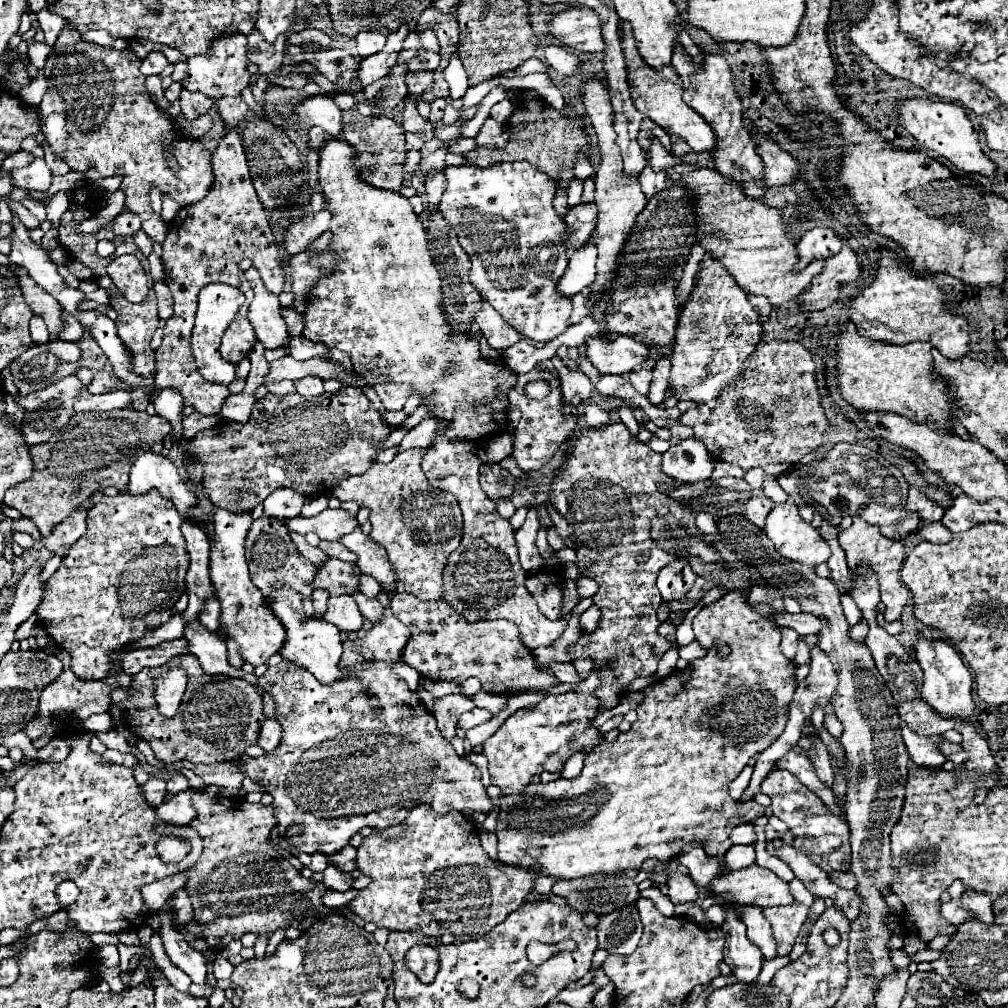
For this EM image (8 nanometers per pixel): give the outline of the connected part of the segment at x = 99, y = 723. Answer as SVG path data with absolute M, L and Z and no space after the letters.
M101 713L101 715L89 717L87 721L83 721L81 729L93 731L93 733L105 733L105 731L111 731L111 715L109 715L109 713Z

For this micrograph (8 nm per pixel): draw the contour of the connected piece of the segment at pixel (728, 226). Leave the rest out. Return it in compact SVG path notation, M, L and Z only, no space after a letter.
M653 139L651 147L649 147L649 165L653 171L665 171L667 179L671 183L677 183L685 189L689 189L693 205L695 205L695 223L697 223L697 231L695 231L695 243L703 245L703 249L713 257L719 259L723 263L723 267L735 277L737 285L745 291L749 291L751 295L763 295L769 299L771 305L781 305L787 299L795 299L803 289L809 287L811 279L823 269L825 261L813 261L807 269L803 269L801 273L793 273L793 265L797 263L797 247L795 243L791 243L791 239L787 237L785 229L787 225L781 223L781 215L777 209L763 205L759 199L751 199L747 197L741 187L729 179L723 179L715 169L709 167L691 167L685 161L681 161L679 157L673 157L669 151L665 151L665 147Z

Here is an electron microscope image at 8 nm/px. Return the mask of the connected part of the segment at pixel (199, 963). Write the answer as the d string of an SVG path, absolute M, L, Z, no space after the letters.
M173 895L167 899L165 905L158 911L158 916L161 920L161 929L159 929L159 935L161 935L161 941L163 941L163 947L165 947L165 953L169 955L171 963L181 969L183 973L187 973L193 983L199 983L199 985L205 985L205 975L207 975L207 957L195 949L191 949L187 945L187 941L183 939L183 935L179 931L173 929L171 925L171 912L167 906L171 906L173 901Z

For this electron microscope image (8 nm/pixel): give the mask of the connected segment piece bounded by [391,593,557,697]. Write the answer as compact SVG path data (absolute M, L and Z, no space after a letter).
M395 593L391 599L391 611L411 631L401 661L415 667L427 679L463 683L469 677L479 677L485 691L505 697L521 691L545 691L557 685L551 671L541 671L535 665L531 651L519 639L517 625L511 621L499 619L471 623L447 605L447 601L419 601L409 593Z

